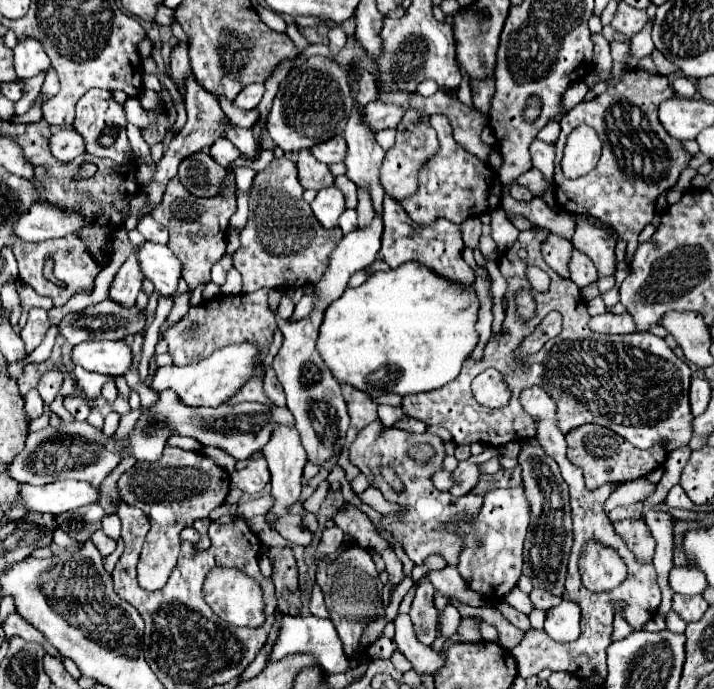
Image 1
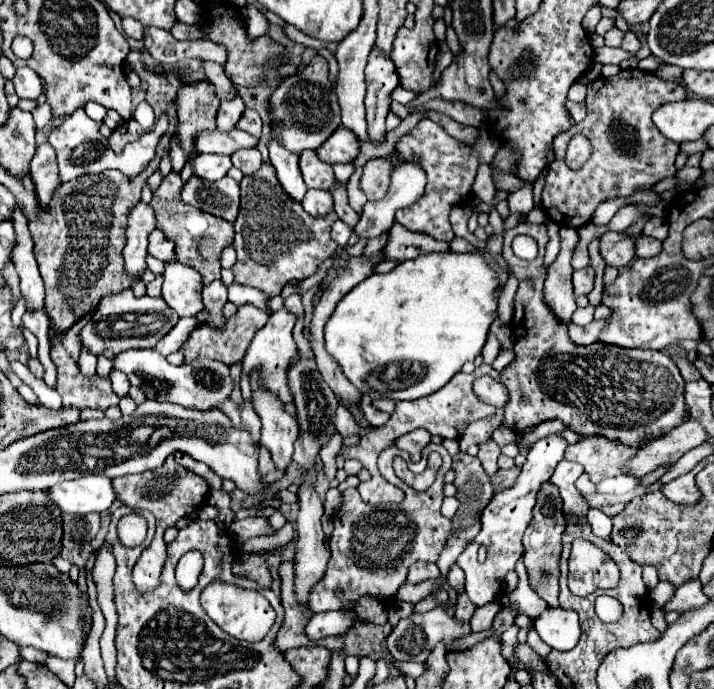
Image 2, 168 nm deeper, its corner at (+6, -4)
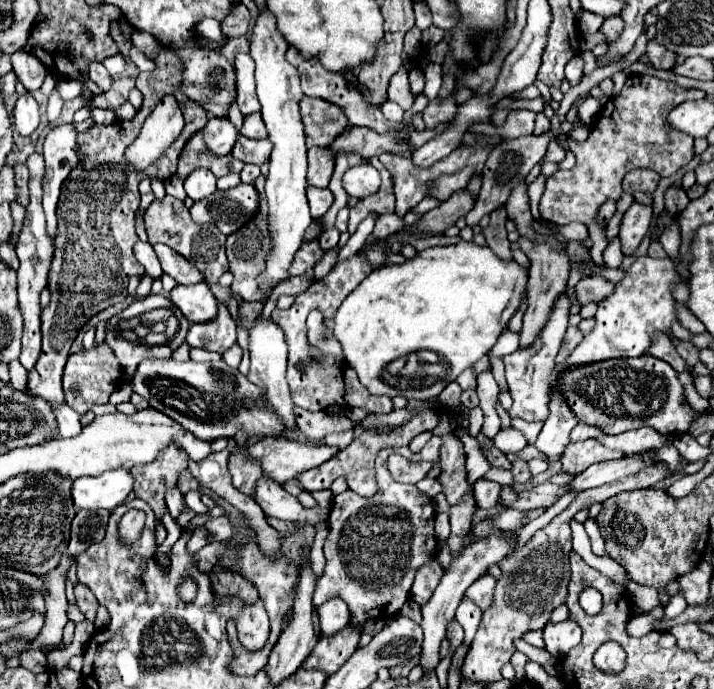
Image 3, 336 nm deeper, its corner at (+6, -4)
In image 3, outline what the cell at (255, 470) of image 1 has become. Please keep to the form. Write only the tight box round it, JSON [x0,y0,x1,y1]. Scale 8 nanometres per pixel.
[250,439,338,483]

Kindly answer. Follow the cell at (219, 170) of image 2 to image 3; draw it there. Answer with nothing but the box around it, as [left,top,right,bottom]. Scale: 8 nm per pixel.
[184,167,218,201]

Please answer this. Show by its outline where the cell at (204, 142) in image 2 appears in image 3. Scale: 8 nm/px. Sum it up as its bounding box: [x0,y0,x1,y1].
[230,135,272,165]

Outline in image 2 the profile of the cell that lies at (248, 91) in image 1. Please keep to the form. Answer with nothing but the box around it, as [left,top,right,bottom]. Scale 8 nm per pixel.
[216,97,244,133]

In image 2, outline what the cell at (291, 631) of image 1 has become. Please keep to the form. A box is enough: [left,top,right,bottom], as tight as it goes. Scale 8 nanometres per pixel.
[304,609,354,639]

